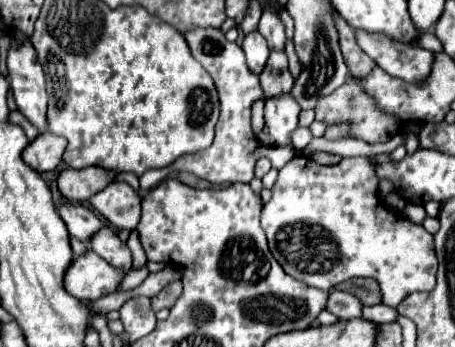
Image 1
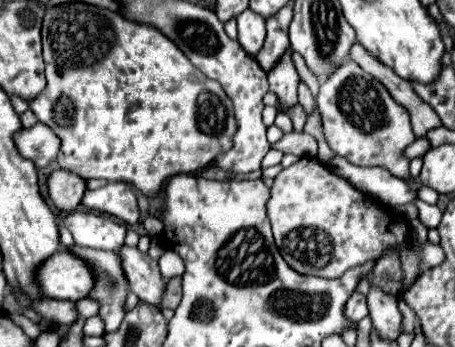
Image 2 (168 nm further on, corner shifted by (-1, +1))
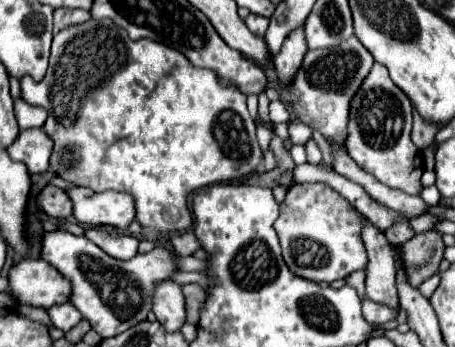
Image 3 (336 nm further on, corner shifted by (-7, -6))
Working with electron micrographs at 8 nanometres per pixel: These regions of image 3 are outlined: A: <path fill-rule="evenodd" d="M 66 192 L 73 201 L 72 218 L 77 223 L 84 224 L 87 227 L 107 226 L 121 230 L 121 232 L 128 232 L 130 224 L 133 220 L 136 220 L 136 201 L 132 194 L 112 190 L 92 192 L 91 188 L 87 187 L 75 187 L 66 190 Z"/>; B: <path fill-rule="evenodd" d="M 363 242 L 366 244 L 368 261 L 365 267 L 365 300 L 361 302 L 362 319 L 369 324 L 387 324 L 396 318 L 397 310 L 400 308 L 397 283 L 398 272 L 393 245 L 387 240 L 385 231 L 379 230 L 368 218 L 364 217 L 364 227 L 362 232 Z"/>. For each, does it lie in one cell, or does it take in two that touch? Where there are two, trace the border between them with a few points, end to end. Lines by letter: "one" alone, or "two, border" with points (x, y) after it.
A: one
B: two, border (367, 299), (382, 304), (396, 310)

